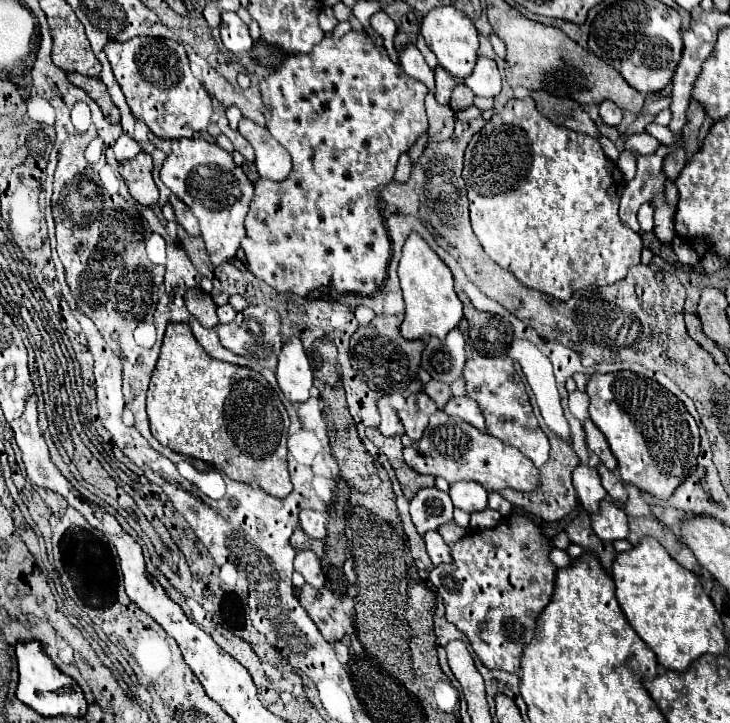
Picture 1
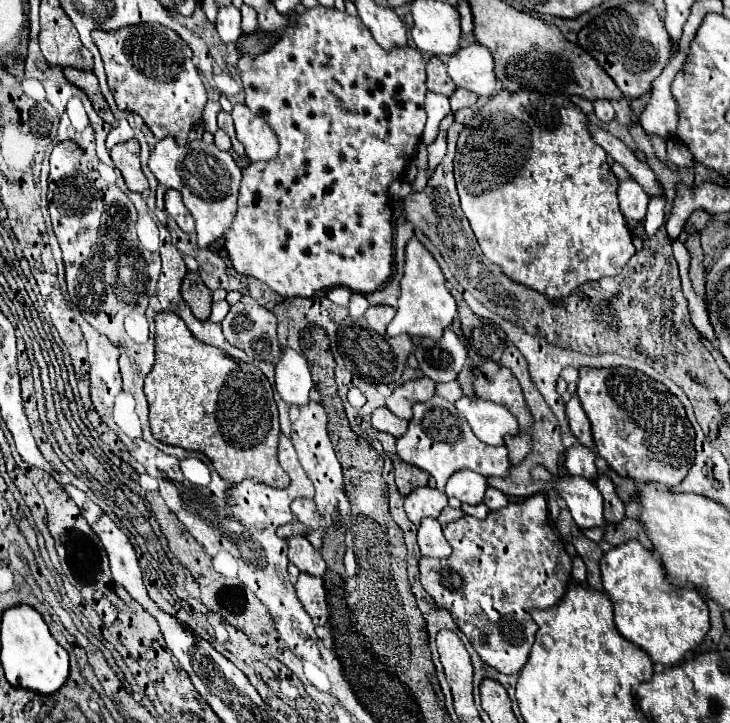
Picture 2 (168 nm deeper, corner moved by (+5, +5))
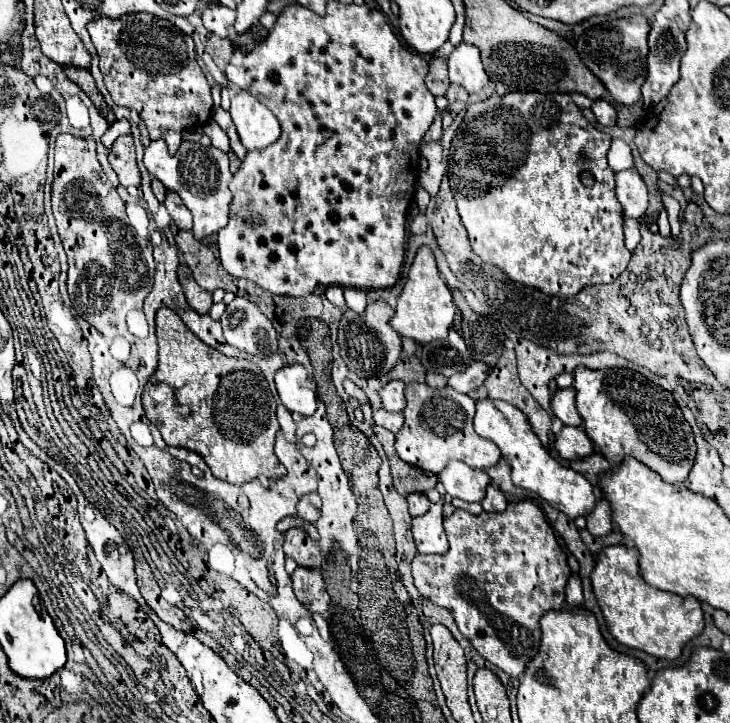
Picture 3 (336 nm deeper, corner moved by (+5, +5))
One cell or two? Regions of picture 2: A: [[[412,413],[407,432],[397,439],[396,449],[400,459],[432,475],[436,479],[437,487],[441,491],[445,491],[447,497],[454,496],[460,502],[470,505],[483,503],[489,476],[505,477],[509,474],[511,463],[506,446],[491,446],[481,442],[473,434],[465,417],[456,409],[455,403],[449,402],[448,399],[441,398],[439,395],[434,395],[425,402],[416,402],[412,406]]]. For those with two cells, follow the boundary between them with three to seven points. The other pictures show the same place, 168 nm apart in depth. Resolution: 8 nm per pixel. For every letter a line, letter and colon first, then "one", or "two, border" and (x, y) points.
A: two, border (487, 478), (473, 469), (458, 469), (445, 482), (445, 490)

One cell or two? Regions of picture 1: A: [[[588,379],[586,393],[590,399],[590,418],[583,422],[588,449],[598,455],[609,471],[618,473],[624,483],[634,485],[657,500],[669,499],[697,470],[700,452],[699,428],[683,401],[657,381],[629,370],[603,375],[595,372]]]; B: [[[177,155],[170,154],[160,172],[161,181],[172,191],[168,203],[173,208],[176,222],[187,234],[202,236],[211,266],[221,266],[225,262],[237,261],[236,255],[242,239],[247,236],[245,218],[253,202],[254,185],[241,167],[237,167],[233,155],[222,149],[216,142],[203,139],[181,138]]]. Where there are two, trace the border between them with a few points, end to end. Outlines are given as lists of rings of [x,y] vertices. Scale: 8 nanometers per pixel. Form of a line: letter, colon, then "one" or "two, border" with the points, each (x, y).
A: two, border (590, 417), (608, 442), (616, 460), (617, 472)
B: two, border (172, 195), (174, 194), (197, 219), (200, 235)

